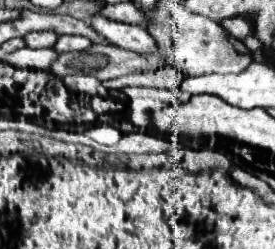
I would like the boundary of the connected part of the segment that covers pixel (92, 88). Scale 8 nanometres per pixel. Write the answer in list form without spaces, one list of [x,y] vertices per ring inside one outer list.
[[[76,73],[70,77],[64,77],[64,83],[66,83],[66,89],[70,89],[70,93],[90,95],[90,97],[98,95],[98,87],[100,87],[100,81],[86,73]]]

